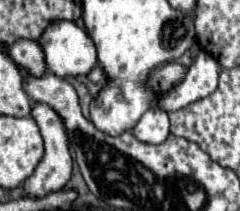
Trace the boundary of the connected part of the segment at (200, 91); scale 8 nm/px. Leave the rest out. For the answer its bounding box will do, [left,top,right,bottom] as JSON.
[159,51,219,113]

